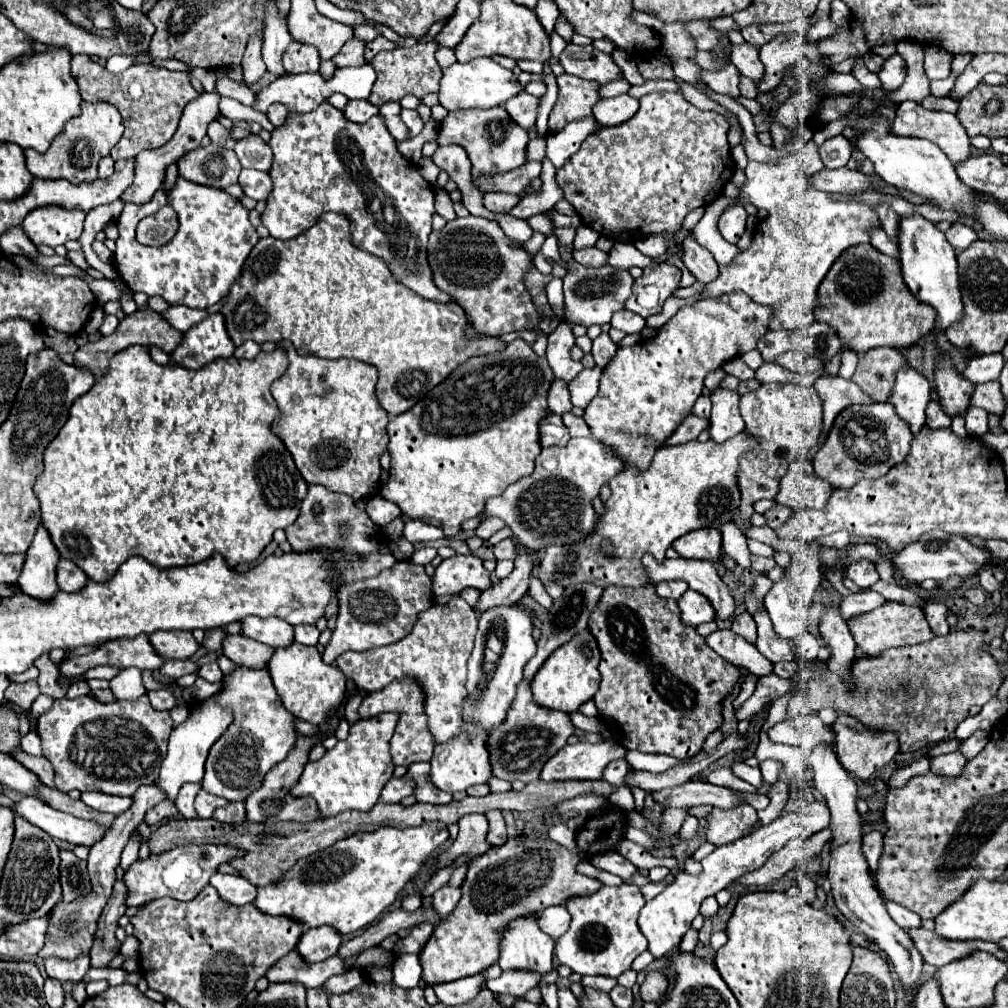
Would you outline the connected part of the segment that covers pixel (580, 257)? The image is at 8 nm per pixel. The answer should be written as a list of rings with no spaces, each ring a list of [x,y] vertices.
[[[596,247],[574,251],[574,257],[576,257],[576,261],[580,261],[580,265],[584,265],[584,267],[604,267],[604,265],[608,265],[608,253],[600,251],[600,249],[596,249]]]

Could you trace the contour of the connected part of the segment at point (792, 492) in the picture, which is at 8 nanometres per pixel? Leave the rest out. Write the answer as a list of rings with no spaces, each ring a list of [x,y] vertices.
[[[800,457],[780,479],[780,493],[776,495],[776,501],[784,507],[790,507],[792,511],[808,507],[822,509],[830,495],[832,485],[814,473],[810,459]]]

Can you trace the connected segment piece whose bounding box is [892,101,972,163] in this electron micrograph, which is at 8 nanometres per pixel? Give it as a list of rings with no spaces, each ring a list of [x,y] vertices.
[[[904,101],[898,105],[896,111],[896,119],[892,123],[892,133],[896,135],[912,135],[912,137],[924,137],[932,143],[936,143],[952,163],[964,163],[972,157],[972,145],[970,145],[970,137],[966,133],[966,129],[960,125],[960,121],[956,121],[956,117],[952,113],[946,111],[930,111],[924,109],[922,105],[914,103],[914,101]]]

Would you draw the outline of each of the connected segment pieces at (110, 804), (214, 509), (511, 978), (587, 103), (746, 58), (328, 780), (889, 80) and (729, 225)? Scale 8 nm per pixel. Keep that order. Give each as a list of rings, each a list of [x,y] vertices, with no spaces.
[[[88,791],[82,793],[80,797],[88,807],[96,809],[96,811],[104,811],[104,813],[112,813],[112,815],[120,815],[128,809],[128,805],[132,805],[130,797],[116,797],[116,795],[106,795],[106,793],[96,793],[96,791]]]
[[[132,345],[124,351],[118,351],[110,361],[108,371],[96,379],[94,387],[72,403],[66,425],[44,451],[44,473],[36,479],[34,485],[36,495],[40,497],[42,523],[48,525],[60,557],[72,559],[92,581],[108,581],[108,577],[112,577],[112,573],[132,555],[140,555],[154,567],[162,569],[200,563],[216,551],[224,555],[230,567],[258,559],[262,549],[272,541],[274,531],[286,529],[296,521],[300,503],[308,493],[308,483],[296,469],[290,451],[272,431],[272,423],[276,421],[276,417],[280,417],[280,409],[270,393],[270,385],[274,379],[282,377],[286,367],[288,355],[284,349],[274,349],[270,353],[260,351],[252,361],[238,361],[236,357],[216,359],[196,371],[182,365],[158,365],[144,345]]]
[[[504,971],[498,979],[490,979],[486,985],[490,991],[506,991],[514,999],[524,999],[524,995],[536,987],[540,977],[532,977],[532,973],[508,973]]]
[[[576,75],[558,77],[558,101],[548,119],[548,131],[558,133],[566,123],[592,117],[592,107],[602,99],[600,83]]]
[[[742,43],[742,45],[732,45],[732,53],[730,53],[730,61],[736,65],[736,69],[750,77],[752,81],[758,81],[762,77],[762,63],[758,57],[758,47],[752,43]]]
[[[380,713],[370,719],[360,719],[350,727],[350,735],[338,741],[320,761],[308,761],[298,783],[292,787],[292,797],[314,797],[318,811],[324,817],[334,817],[342,811],[372,809],[380,797],[380,789],[392,779],[392,757],[388,741],[398,723],[398,713]]]
[[[898,53],[890,55],[884,61],[882,69],[878,71],[878,77],[882,81],[884,91],[896,91],[906,79],[906,63],[904,63],[904,59]]]
[[[730,207],[720,215],[718,229],[728,243],[738,243],[746,229],[746,217],[748,213],[744,211],[744,207]]]

